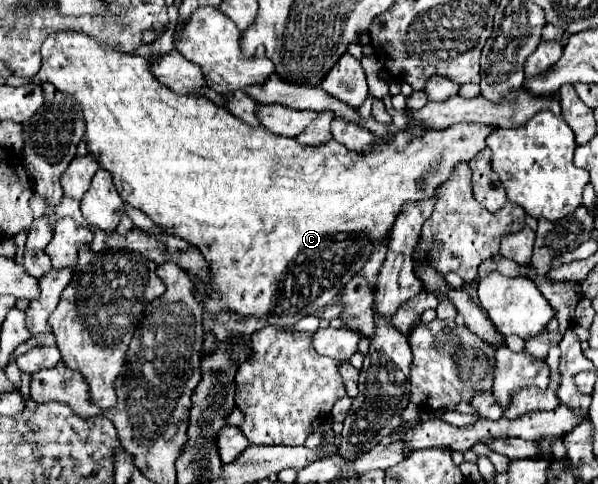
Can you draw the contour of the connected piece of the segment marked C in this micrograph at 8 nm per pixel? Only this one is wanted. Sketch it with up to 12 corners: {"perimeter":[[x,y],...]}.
{"perimeter":[[55,32],[35,84],[195,246],[203,354],[319,314],[487,144],[305,146]]}

